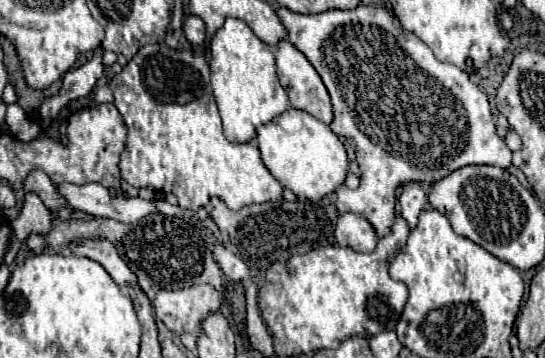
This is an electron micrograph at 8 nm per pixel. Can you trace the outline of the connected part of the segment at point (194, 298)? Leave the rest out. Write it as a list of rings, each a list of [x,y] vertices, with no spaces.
[[[197,284],[177,292],[161,290],[153,304],[157,318],[167,326],[167,330],[199,336],[199,326],[205,314],[219,310],[221,294],[209,284]]]

